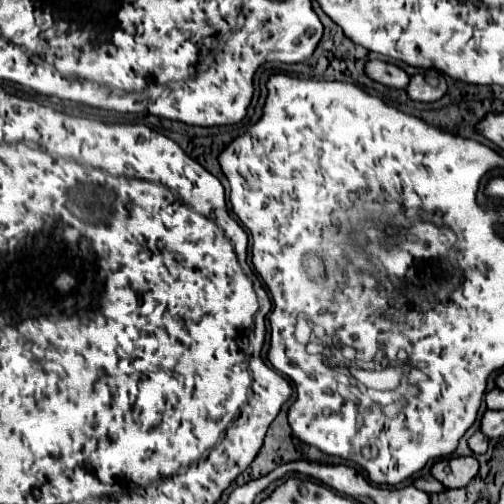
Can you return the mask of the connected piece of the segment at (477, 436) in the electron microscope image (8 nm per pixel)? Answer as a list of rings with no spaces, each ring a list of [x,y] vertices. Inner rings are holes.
[[[477,431],[477,433],[473,433],[473,435],[469,437],[467,445],[469,445],[469,449],[471,449],[475,455],[481,455],[481,453],[487,451],[489,439],[485,439],[485,435],[481,435],[481,431]]]

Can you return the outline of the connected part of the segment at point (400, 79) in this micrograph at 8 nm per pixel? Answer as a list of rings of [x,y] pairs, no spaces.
[[[371,59],[365,63],[365,75],[381,85],[395,87],[395,89],[405,89],[405,83],[409,83],[409,77],[403,69],[379,59]]]

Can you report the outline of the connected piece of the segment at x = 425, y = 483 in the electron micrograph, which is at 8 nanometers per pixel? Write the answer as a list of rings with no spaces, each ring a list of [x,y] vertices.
[[[431,475],[417,477],[417,479],[413,481],[413,485],[415,485],[417,489],[423,489],[425,493],[441,493],[441,491],[445,491],[445,487],[443,487],[441,483],[437,483],[437,479],[433,479]]]

